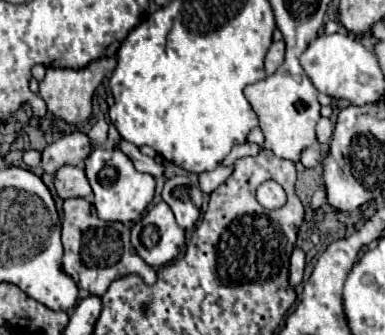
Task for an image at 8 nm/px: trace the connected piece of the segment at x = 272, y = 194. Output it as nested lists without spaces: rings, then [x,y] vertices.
[[[267,180],[257,188],[257,202],[267,210],[277,210],[287,202],[287,196],[279,184]]]

